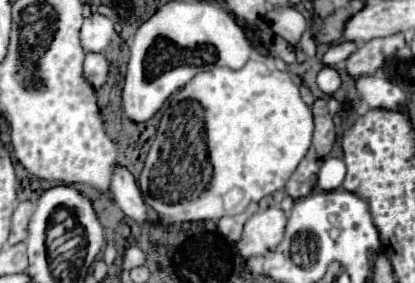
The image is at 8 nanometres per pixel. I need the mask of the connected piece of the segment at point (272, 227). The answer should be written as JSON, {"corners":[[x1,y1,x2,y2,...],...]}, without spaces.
{"corners":[[279,207,255,213,243,227,243,235,237,241,237,249,243,259,259,257,273,251,285,233,287,217]]}

